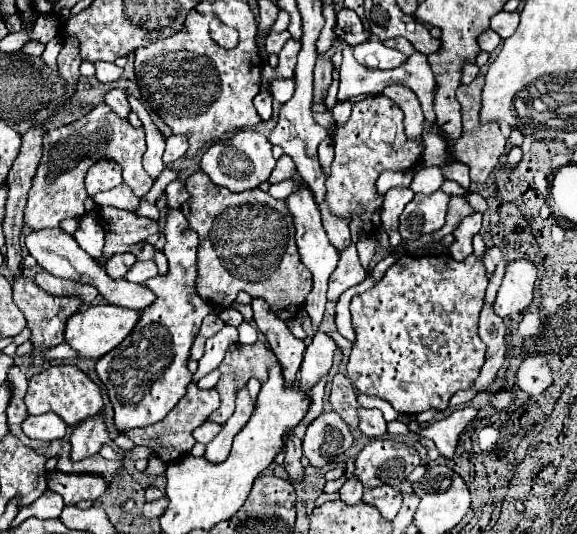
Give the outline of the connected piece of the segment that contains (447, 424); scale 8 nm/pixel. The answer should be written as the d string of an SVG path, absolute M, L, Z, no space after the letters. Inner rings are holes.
M464 407L462 410L454 410L445 419L432 423L430 428L422 429L415 422L410 423L408 428L412 432L419 431L424 438L434 440L436 448L440 450L440 454L444 458L454 458L454 450L458 446L460 435L474 420L476 414L477 411L474 408ZM464 422L468 422L468 424L464 424Z

